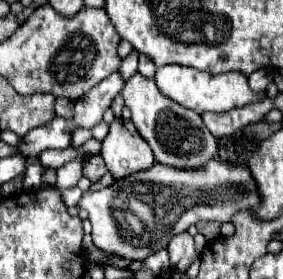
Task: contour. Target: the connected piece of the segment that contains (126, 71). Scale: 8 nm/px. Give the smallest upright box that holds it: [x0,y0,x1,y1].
[119,51,137,79]

